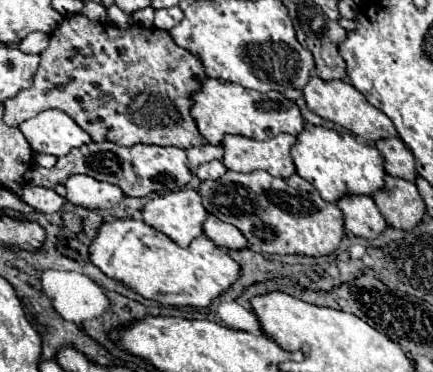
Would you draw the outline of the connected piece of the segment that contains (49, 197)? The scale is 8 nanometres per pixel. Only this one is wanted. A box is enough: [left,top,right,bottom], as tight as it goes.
[17,184,65,214]

